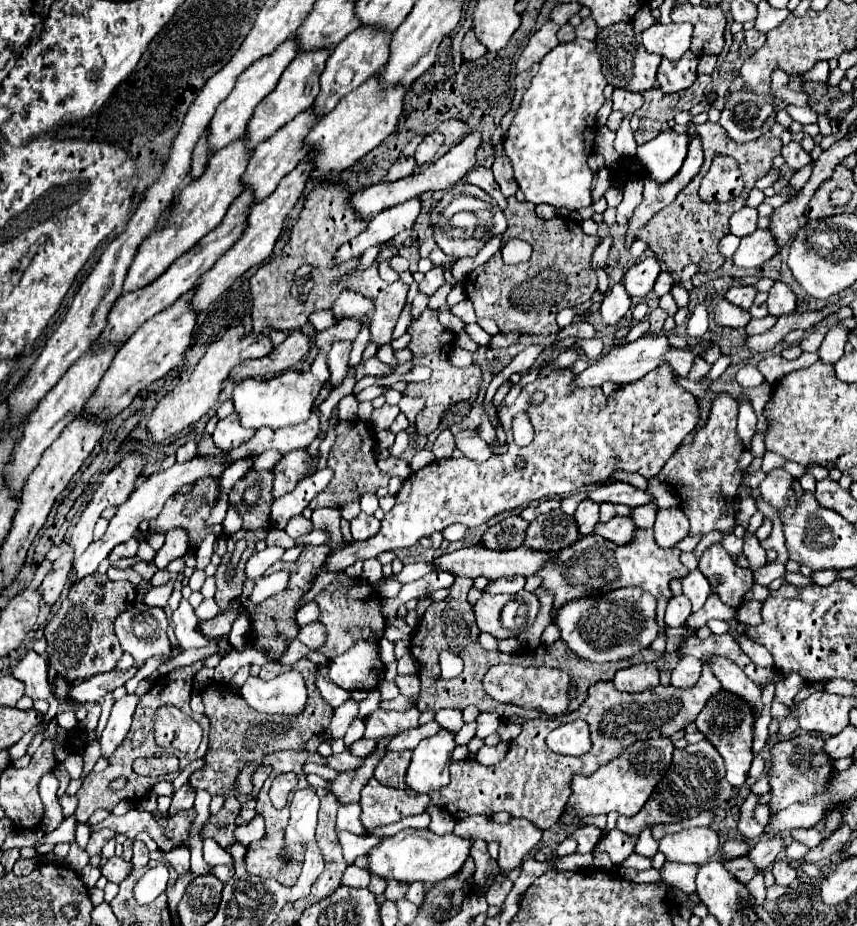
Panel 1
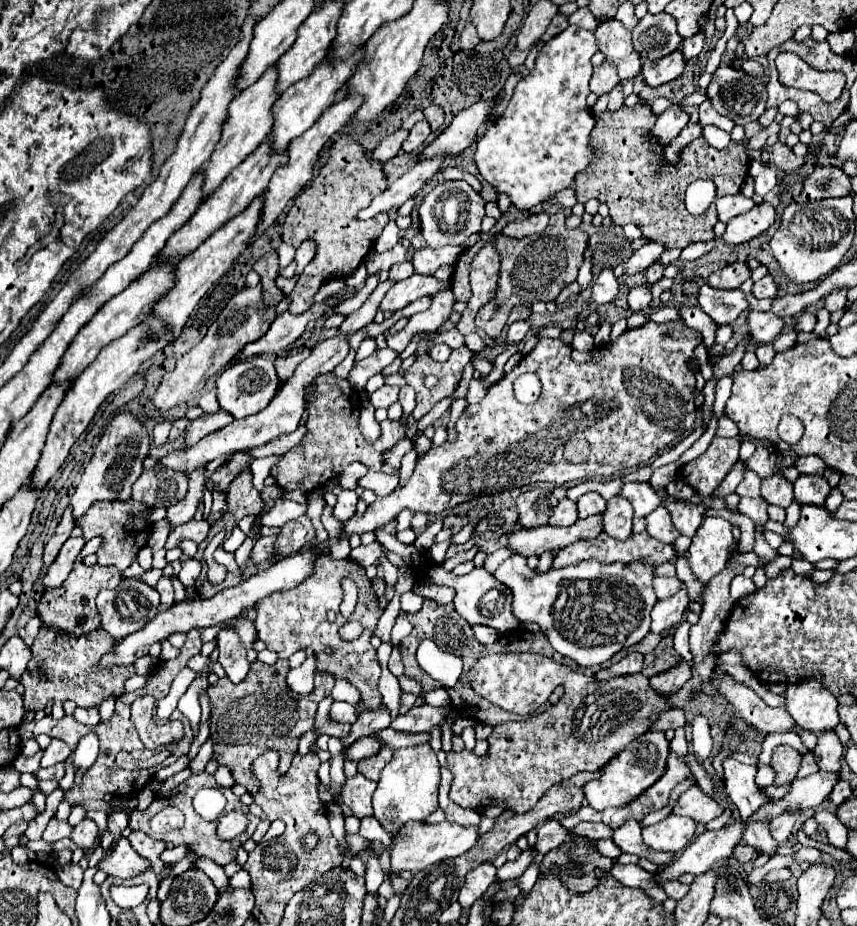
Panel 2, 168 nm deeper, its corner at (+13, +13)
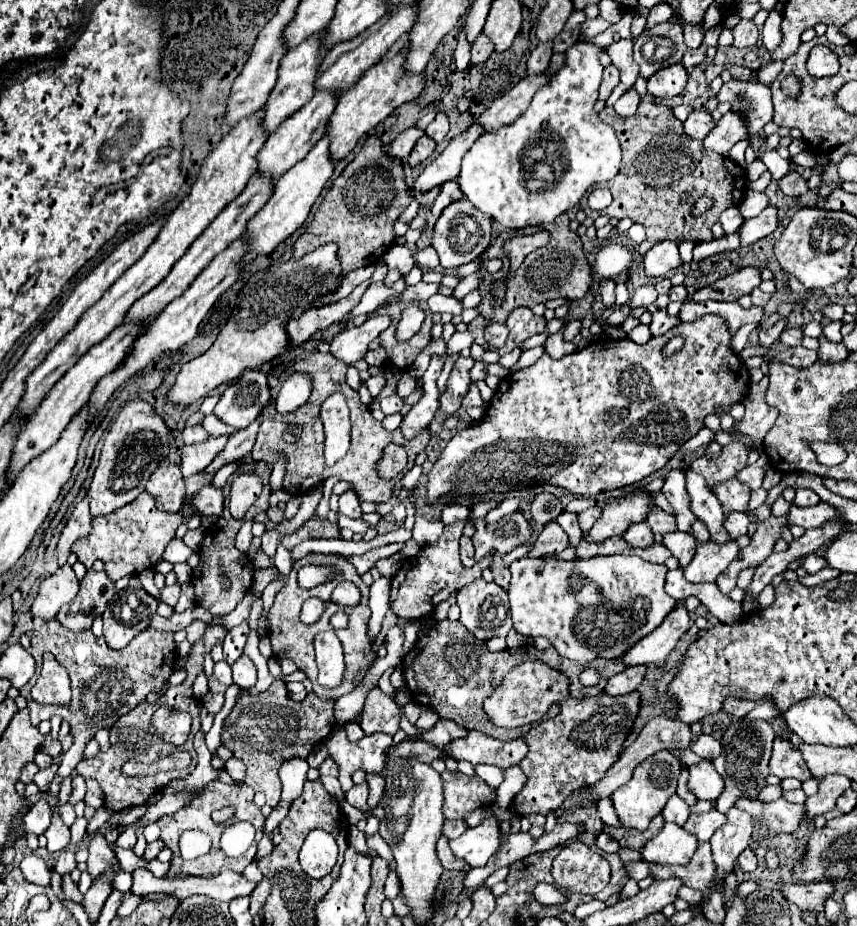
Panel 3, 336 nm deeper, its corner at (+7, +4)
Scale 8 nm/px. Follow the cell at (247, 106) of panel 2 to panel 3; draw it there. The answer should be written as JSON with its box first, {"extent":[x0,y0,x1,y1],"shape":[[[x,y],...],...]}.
{"extent":[261,31,323,133],"shape":[[[323,31],[313,35],[311,39],[307,39],[305,43],[301,43],[299,47],[291,49],[283,59],[281,59],[281,65],[279,65],[279,77],[277,77],[277,83],[273,87],[273,91],[269,93],[269,99],[263,107],[263,113],[265,117],[261,119],[261,127],[271,133],[275,131],[285,119],[289,119],[295,111],[299,111],[305,103],[311,101],[311,97],[315,95],[315,87],[313,87],[313,81],[315,81],[315,71],[321,63],[321,57],[319,57],[319,39],[321,39]]]}

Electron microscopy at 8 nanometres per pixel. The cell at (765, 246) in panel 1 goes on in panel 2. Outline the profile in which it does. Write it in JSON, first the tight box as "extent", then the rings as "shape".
{"extent":[723,202,775,244],"shape":[[[767,202],[755,204],[749,212],[739,214],[737,218],[729,220],[727,230],[723,234],[723,240],[727,244],[743,244],[751,238],[765,232],[775,222],[775,208]]]}

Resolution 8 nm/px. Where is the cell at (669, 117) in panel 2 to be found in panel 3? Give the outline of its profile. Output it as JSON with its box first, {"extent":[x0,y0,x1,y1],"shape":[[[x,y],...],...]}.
{"extent":[683,111,715,139],"shape":[[[693,111],[687,121],[683,123],[683,133],[691,139],[703,139],[711,129],[715,127],[711,113],[705,111]]]}

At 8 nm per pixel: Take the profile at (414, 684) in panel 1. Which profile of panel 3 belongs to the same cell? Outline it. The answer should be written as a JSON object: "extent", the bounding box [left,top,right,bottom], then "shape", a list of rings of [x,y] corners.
{"extent":[415,707,439,729],"shape":[[[423,707],[415,725],[421,729],[431,729],[437,723],[437,719],[439,719],[439,715],[435,715],[435,711],[431,711],[429,707]]]}

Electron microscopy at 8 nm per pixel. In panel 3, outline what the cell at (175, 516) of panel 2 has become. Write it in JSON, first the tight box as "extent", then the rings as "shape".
{"extent":[201,419,261,475],"shape":[[[257,419],[255,423],[251,423],[251,427],[243,429],[243,431],[235,431],[225,449],[219,453],[219,457],[215,457],[209,467],[205,467],[201,473],[205,475],[215,475],[219,471],[219,467],[227,465],[227,463],[233,463],[233,461],[241,461],[243,457],[247,457],[255,445],[255,437],[257,437],[257,429],[259,429],[259,423],[261,419]]]}

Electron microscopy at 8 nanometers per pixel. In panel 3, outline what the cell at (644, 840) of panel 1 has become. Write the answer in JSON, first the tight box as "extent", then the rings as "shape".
{"extent":[687,763,723,801],"shape":[[[711,763],[691,765],[689,779],[687,779],[687,791],[699,799],[717,801],[717,797],[723,793],[723,779]]]}

